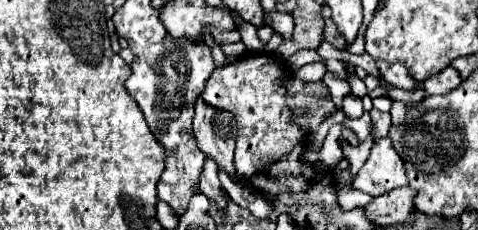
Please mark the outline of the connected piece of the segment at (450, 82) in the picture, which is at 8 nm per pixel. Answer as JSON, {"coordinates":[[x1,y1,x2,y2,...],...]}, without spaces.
{"coordinates":[[447,66,443,72,427,78,423,82,427,94,445,94,445,92,451,92,453,88,457,88,459,84,461,84,461,76,451,66]]}

